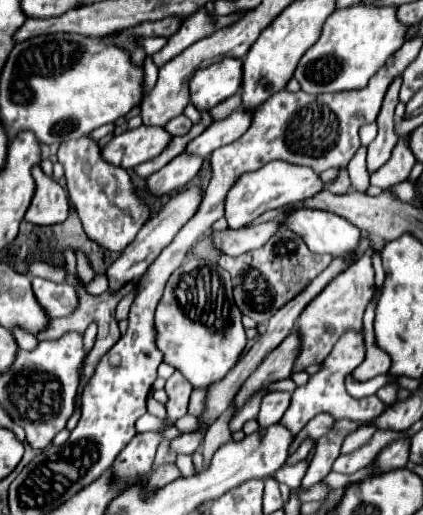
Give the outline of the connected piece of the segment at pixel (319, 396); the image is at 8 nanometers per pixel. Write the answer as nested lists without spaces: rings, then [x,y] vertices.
[[[346,331],[338,343],[332,347],[330,355],[322,361],[320,371],[310,375],[308,383],[302,387],[296,387],[292,393],[292,403],[288,411],[282,417],[282,425],[286,425],[294,435],[304,429],[304,425],[314,419],[320,413],[328,413],[334,419],[350,419],[350,421],[372,421],[378,415],[384,413],[386,405],[378,397],[366,397],[366,399],[354,399],[348,395],[344,381],[346,377],[364,361],[366,357],[366,345],[364,345],[364,333],[362,331]]]

